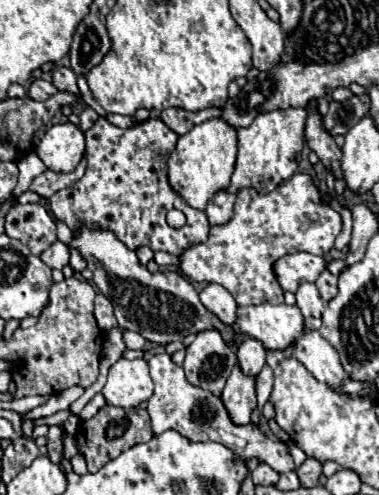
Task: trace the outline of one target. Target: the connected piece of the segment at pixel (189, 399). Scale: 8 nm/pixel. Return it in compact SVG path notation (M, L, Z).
M157 354L157 356L149 358L147 364L151 370L151 380L155 382L155 392L153 392L151 400L147 402L149 404L147 412L151 416L155 434L161 434L161 432L173 428L193 442L207 442L207 440L221 442L221 444L229 446L243 460L249 460L255 456L261 462L267 462L279 474L295 470L293 458L291 458L285 442L271 442L269 438L265 438L265 434L257 426L251 426L251 424L235 426L231 422L221 398L213 396L211 392L207 392L203 388L191 386L183 374L183 368L173 364L169 354Z

